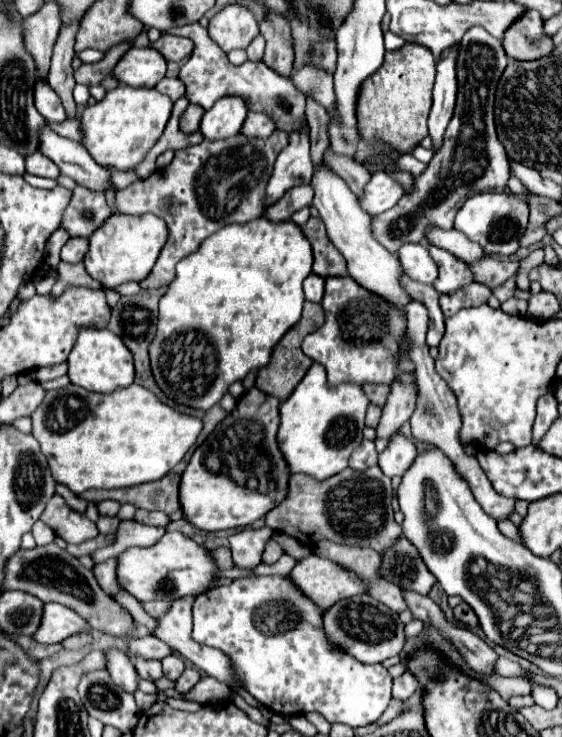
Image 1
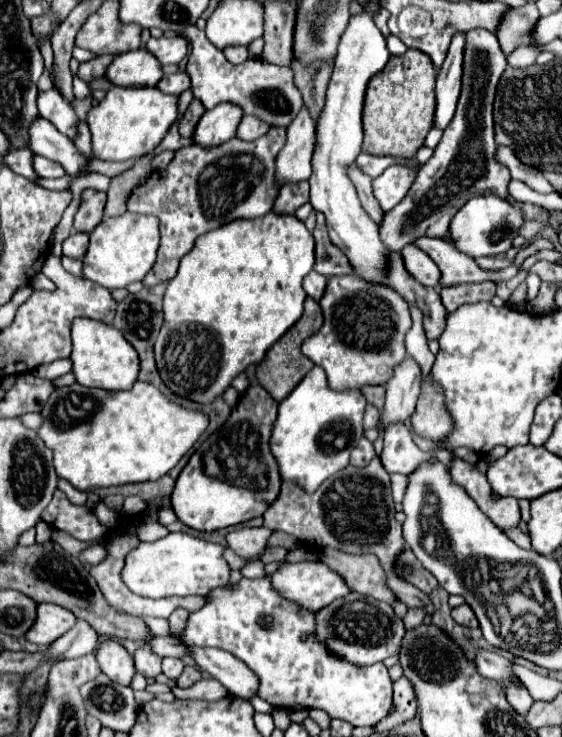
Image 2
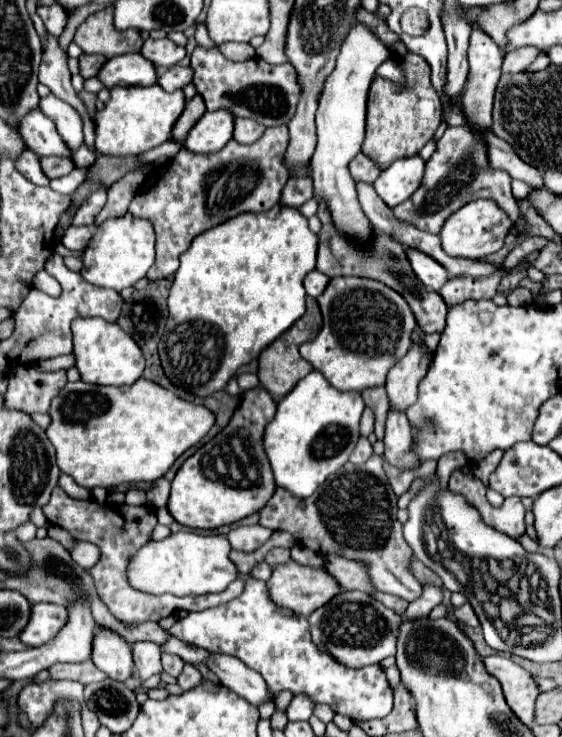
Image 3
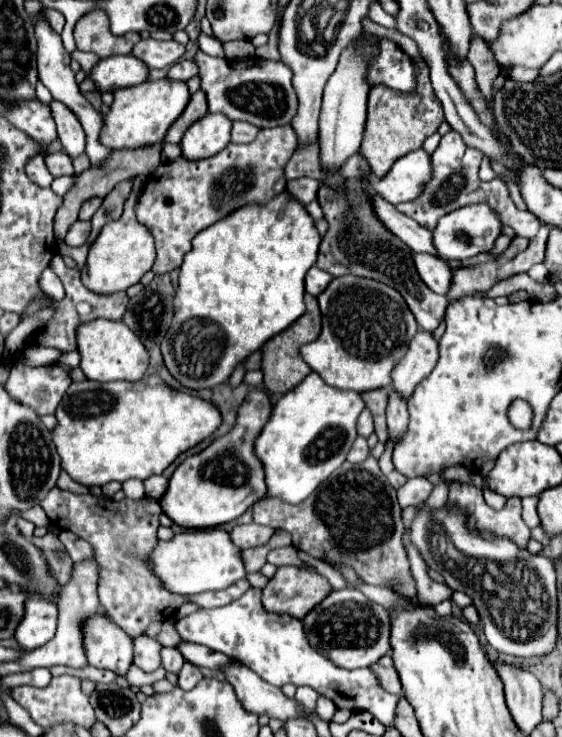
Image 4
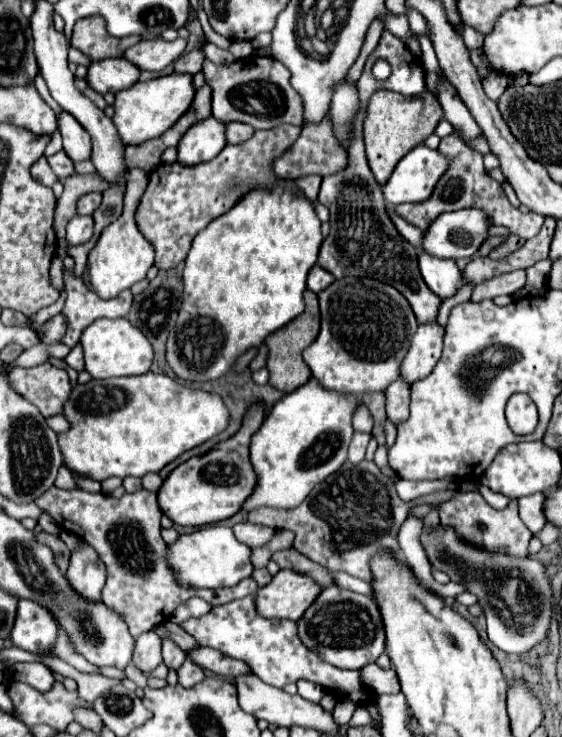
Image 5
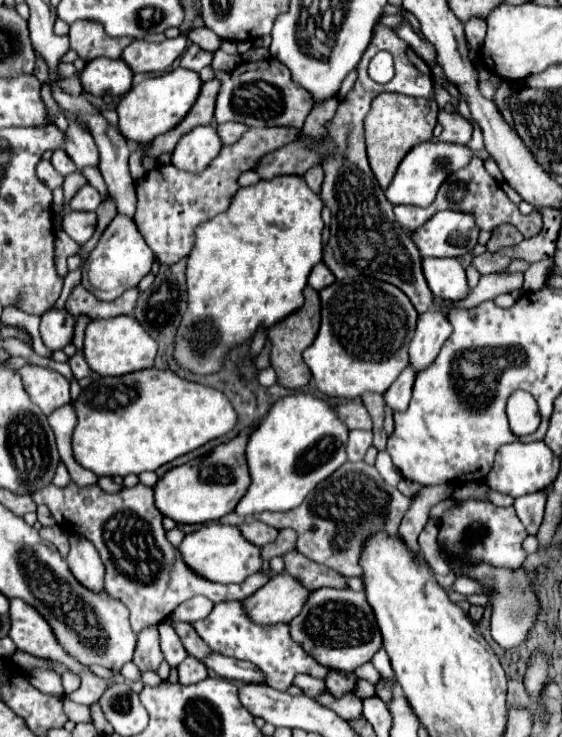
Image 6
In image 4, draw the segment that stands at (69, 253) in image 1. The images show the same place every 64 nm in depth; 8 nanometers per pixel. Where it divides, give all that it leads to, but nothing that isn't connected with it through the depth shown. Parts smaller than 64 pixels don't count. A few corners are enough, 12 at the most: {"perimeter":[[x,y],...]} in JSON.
{"perimeter":[[76,220],[64,242],[82,246],[90,236],[90,222]]}

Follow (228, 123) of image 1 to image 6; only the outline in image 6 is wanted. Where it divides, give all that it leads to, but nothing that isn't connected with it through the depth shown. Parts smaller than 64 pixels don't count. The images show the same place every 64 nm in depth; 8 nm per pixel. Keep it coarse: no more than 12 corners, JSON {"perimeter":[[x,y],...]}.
{"perimeter":[[212,124],[196,126],[178,140],[172,164],[204,172],[222,142]]}

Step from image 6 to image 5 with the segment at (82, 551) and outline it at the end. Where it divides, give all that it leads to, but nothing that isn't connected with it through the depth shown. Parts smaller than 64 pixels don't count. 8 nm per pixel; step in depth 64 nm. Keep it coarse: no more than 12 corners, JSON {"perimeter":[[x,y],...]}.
{"perimeter":[[96,550],[70,556],[66,578],[84,598],[100,600],[106,580]]}

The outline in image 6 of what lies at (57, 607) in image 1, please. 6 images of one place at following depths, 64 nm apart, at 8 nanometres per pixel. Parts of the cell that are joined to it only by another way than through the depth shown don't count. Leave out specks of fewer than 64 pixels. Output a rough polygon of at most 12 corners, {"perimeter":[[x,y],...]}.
{"perimeter":[[10,600],[10,638],[18,650],[90,672],[64,652],[48,622]]}

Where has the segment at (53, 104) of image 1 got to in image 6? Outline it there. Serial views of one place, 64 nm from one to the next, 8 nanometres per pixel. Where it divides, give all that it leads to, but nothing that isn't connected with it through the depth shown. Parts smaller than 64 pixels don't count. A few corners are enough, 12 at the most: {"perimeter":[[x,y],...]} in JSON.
{"perimeter":[[70,124],[64,150],[76,168],[98,168],[92,134]]}

